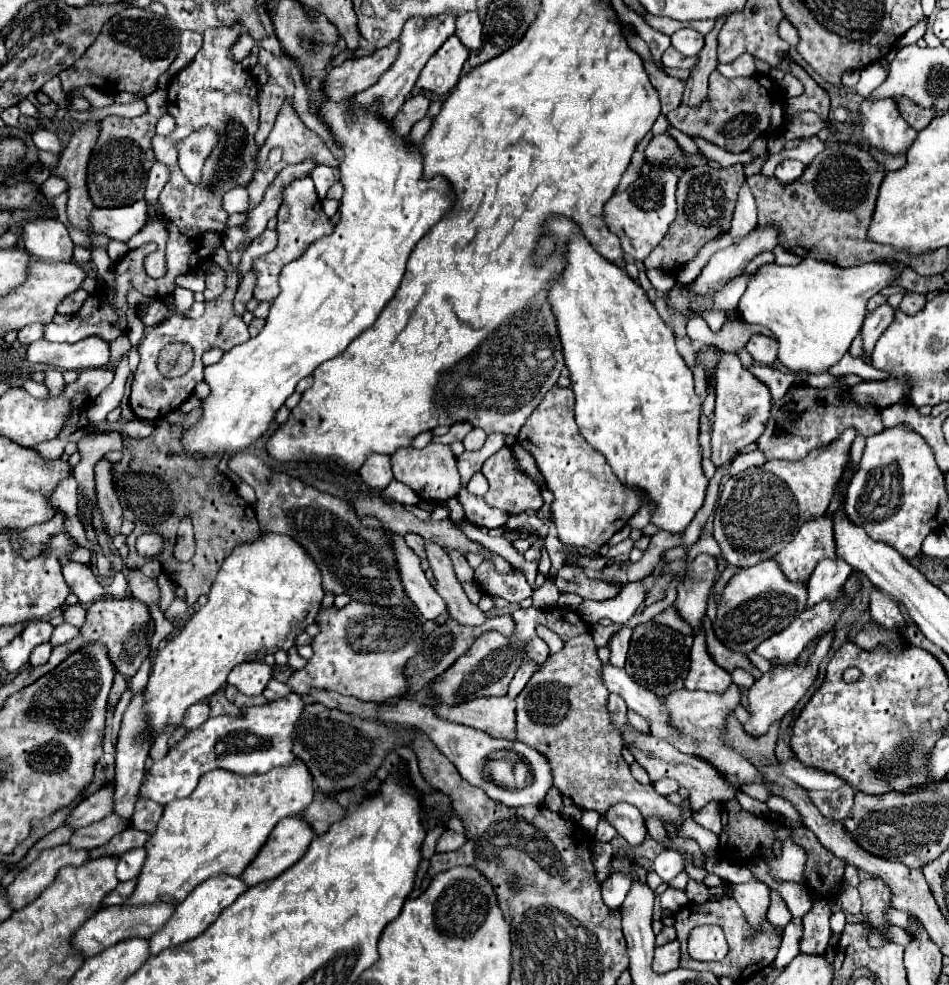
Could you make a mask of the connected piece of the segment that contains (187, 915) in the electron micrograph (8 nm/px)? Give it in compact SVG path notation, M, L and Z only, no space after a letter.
M220 874L220 876L214 876L214 878L204 880L200 886L196 886L192 890L192 894L188 894L188 898L184 902L180 902L176 906L172 918L156 934L150 936L150 956L156 956L164 948L178 946L178 944L184 944L184 942L194 940L196 936L200 936L218 918L218 914L224 908L228 908L246 888L248 886L240 878L232 878L228 874Z

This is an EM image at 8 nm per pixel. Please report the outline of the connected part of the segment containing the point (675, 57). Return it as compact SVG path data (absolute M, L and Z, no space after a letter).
M672 46L662 54L662 64L670 66L670 68L692 68L696 64L696 58L688 58L684 54L678 54L678 50L674 50Z

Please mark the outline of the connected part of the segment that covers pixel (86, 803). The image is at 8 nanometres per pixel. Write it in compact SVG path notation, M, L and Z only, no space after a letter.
M102 786L100 790L96 790L96 794L90 794L88 798L84 798L68 816L66 816L66 826L70 828L82 828L82 826L90 826L98 820L102 820L104 816L112 814L112 798L114 794L114 786Z

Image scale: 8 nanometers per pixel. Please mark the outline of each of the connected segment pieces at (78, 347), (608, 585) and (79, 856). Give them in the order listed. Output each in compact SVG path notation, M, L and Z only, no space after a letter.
M86 338L84 342L74 342L74 344L54 344L46 340L36 340L26 348L26 358L30 364L46 364L52 368L80 372L86 368L106 366L110 360L110 348L108 348L108 342L100 342L100 338Z
M562 568L558 578L556 578L556 586L560 588L560 592L574 592L580 598L588 598L588 600L610 600L614 598L622 586L618 582L604 582L604 580L590 580L586 578L586 574L580 574L580 578L576 578L576 582L564 582L564 578L568 578L568 574L572 574L572 570Z
M62 844L40 852L40 856L26 866L12 884L6 886L6 900L12 910L22 910L28 902L40 896L40 892L52 884L56 872L62 866L80 866L88 860L88 850L72 850Z

